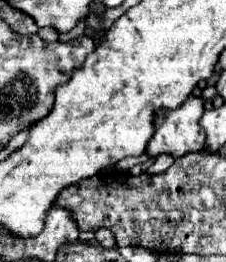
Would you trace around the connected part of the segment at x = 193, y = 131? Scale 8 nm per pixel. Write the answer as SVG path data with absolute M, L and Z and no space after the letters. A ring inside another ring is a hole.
M190 95L178 109L156 113L156 131L148 141L146 153L152 157L160 153L180 157L190 151L204 151L204 131L198 125L204 113L202 105L202 97Z

